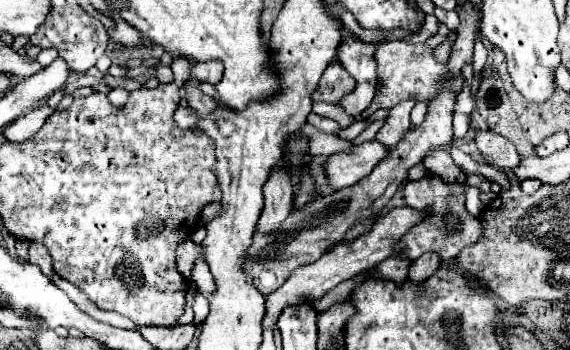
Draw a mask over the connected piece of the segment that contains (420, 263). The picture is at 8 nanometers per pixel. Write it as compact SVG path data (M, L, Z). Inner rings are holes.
M424 253L418 261L414 261L414 263L410 265L408 279L412 279L414 283L420 283L420 281L428 279L438 267L440 267L438 255L436 255L436 253Z

